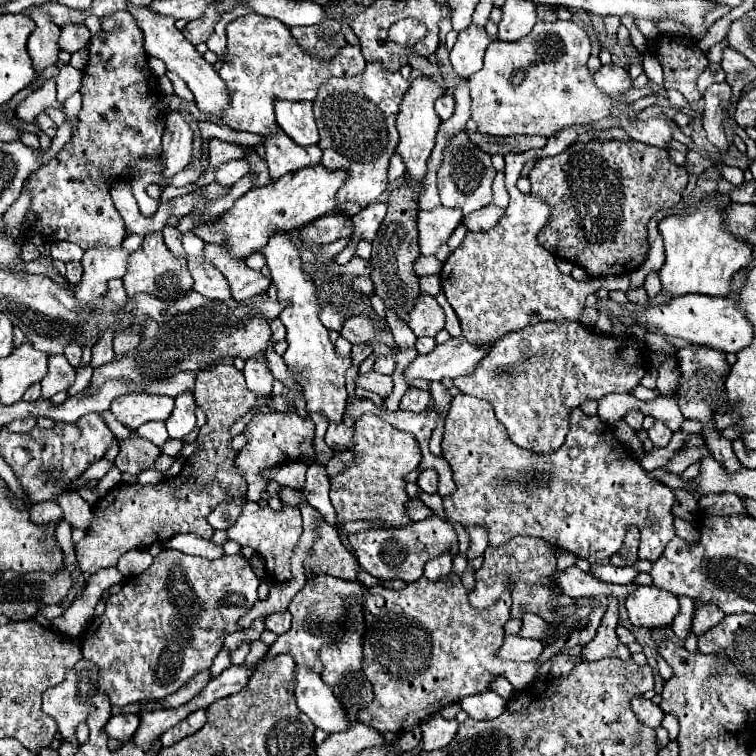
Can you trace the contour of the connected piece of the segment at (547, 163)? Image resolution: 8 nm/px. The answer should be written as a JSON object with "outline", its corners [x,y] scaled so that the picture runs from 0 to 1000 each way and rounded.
{"outline":[[[766,187],[734,208],[713,210],[700,229],[700,239],[702,255],[729,274],[729,290],[713,306],[713,321],[729,337],[774,356],[779,366],[800,366],[832,364],[851,351],[858,332],[856,295],[869,279],[901,266],[901,253],[909,245],[909,226],[885,213],[882,197],[843,187]]]}

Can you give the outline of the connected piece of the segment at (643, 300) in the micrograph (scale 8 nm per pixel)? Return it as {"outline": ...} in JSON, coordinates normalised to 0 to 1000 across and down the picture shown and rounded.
{"outline":[[[848,377],[848,380],[835,380],[835,382],[829,385],[829,396],[832,396],[832,398],[840,398],[840,401],[845,401],[845,403],[851,403],[851,406],[858,401],[851,377]]]}

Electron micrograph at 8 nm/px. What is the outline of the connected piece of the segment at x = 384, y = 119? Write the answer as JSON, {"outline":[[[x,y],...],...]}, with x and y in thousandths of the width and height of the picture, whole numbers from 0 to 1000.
{"outline":[[[493,81],[485,83],[483,97],[472,102],[438,102],[430,107],[419,123],[419,131],[414,134],[417,144],[417,160],[422,171],[422,194],[427,200],[425,218],[435,224],[462,224],[464,234],[456,239],[456,245],[446,255],[446,271],[454,271],[459,266],[472,266],[478,274],[499,266],[499,261],[512,250],[512,221],[515,210],[525,197],[528,176],[522,171],[522,155],[528,147],[528,136],[541,118],[541,107],[530,102],[530,97],[515,97],[512,91],[504,91],[504,86],[493,86]]]}

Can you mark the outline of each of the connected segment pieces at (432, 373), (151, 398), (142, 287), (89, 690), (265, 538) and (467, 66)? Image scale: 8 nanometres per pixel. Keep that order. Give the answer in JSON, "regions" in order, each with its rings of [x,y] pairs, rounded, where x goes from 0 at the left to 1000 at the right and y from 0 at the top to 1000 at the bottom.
{"regions":[[[[597,446],[591,454],[578,456],[565,470],[552,470],[552,475],[536,488],[536,501],[565,501],[583,504],[586,499],[620,496],[631,488],[634,478],[647,467],[636,456],[620,456],[615,446]]],[[[171,520],[155,525],[147,536],[147,546],[171,567],[181,567],[194,557],[221,557],[229,544],[229,528],[202,520]]],[[[208,306],[208,308],[194,308],[189,313],[187,327],[171,340],[163,377],[165,377],[168,393],[176,393],[179,388],[197,388],[202,393],[213,393],[216,398],[234,398],[234,393],[239,393],[239,388],[253,385],[255,366],[247,356],[247,345],[224,335],[224,329],[216,321],[213,308]]],[[[107,872],[102,874],[102,880],[91,888],[91,893],[86,896],[83,903],[78,903],[75,909],[65,909],[60,917],[57,917],[57,940],[73,951],[75,962],[78,962],[78,970],[86,980],[94,980],[94,983],[102,983],[99,978],[99,964],[104,956],[112,956],[115,954],[115,943],[118,943],[118,933],[123,930],[123,922],[128,919],[128,893],[131,893],[131,885],[123,874],[115,874],[115,872]]],[[[324,665],[316,687],[308,697],[300,700],[303,713],[313,716],[316,721],[335,724],[343,734],[348,734],[353,745],[356,763],[366,771],[385,767],[384,739],[388,724],[396,718],[396,710],[401,705],[398,697],[398,679],[390,671],[374,671],[374,676],[361,676],[358,671],[343,671],[340,665]]],[[[620,33],[607,44],[604,57],[597,65],[597,86],[610,102],[620,102],[639,89],[639,73],[649,49],[634,33]]]]}

